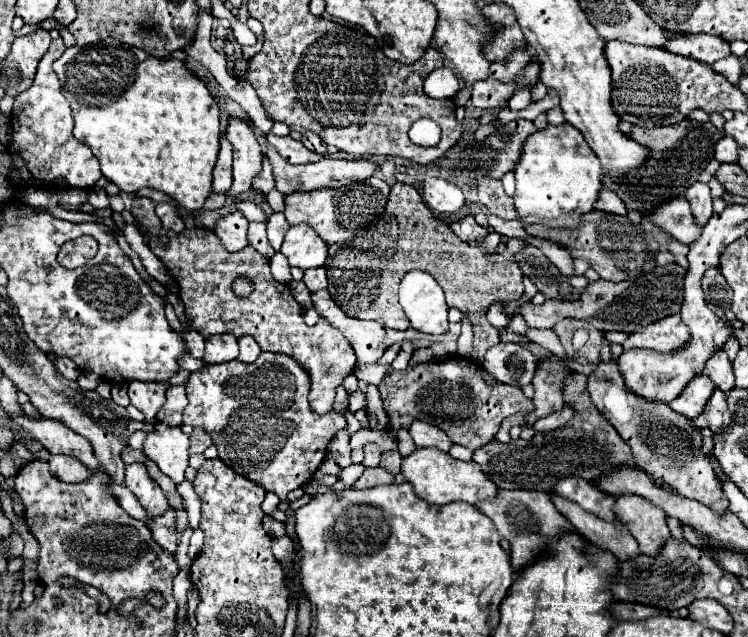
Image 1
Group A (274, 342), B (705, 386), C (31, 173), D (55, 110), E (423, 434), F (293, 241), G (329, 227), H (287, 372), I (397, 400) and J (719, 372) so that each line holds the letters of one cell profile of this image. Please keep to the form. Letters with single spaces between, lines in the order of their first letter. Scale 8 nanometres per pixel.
A
B
C D
E
F
G
H
I
J

